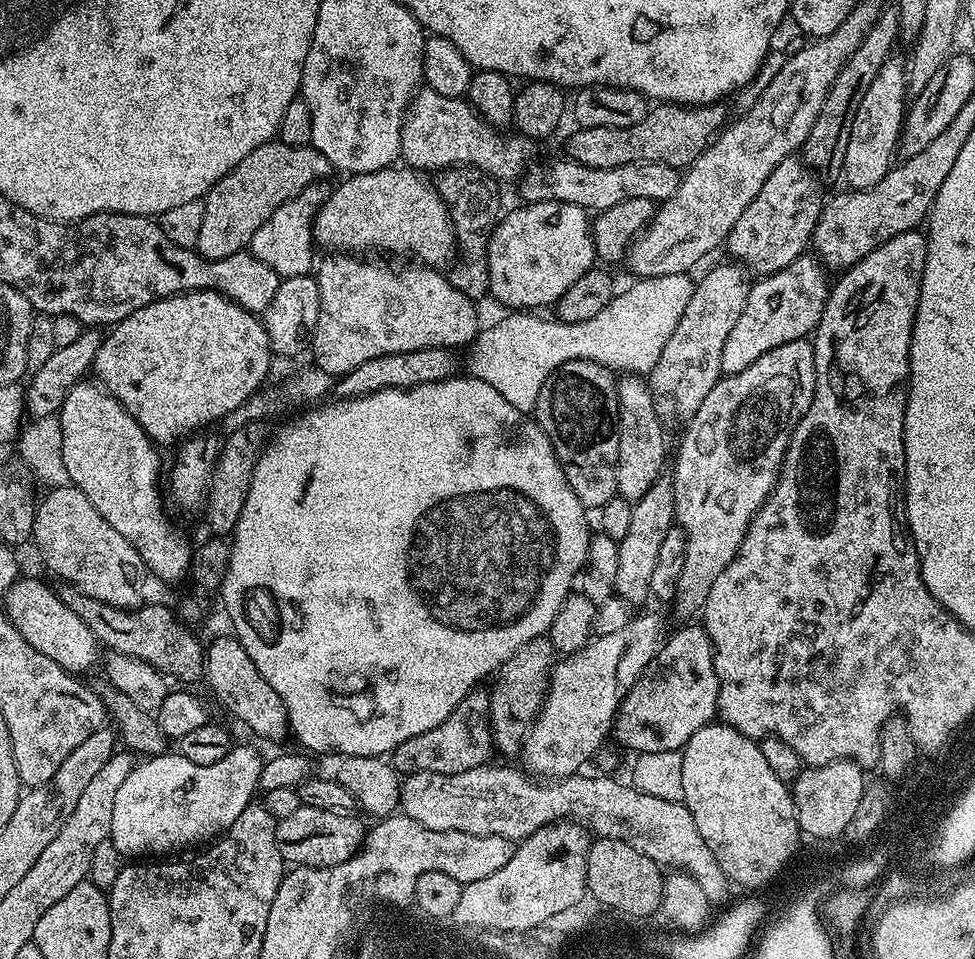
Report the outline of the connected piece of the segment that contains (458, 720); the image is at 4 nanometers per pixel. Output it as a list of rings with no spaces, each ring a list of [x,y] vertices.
[[[477,686],[454,706],[454,710],[434,730],[426,730],[406,742],[402,742],[390,754],[390,763],[397,773],[407,774],[409,772],[433,772],[434,774],[462,774],[462,770],[474,770],[478,766],[489,763],[494,756],[494,745],[492,742],[492,724],[488,720],[490,714],[489,693],[483,692],[483,687]]]

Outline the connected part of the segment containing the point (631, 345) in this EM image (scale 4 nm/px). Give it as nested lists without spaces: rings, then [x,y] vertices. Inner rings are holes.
[[[666,274],[665,276],[646,276],[635,281],[628,289],[613,296],[611,302],[599,314],[594,314],[586,322],[577,324],[553,323],[551,319],[543,320],[543,315],[529,314],[524,310],[516,310],[511,314],[504,314],[493,328],[481,327],[476,339],[470,345],[472,353],[468,356],[467,371],[476,379],[494,386],[510,406],[520,412],[531,413],[538,402],[538,394],[550,378],[550,374],[558,366],[568,360],[593,360],[604,367],[626,374],[647,374],[654,370],[658,358],[662,358],[662,350],[666,342],[670,342],[670,334],[674,334],[674,326],[678,326],[678,318],[686,310],[686,302],[690,302],[690,294],[694,287],[694,280],[688,274]]]

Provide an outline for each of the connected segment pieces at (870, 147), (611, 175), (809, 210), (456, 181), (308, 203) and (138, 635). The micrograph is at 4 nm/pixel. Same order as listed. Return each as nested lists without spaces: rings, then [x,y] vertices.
[[[889,58],[878,70],[874,82],[870,82],[870,90],[866,90],[862,106],[858,106],[858,114],[854,114],[854,126],[850,126],[850,142],[846,142],[846,158],[842,169],[842,180],[848,183],[845,185],[849,189],[876,188],[878,182],[882,182],[882,178],[886,178],[888,171],[893,168],[892,155],[895,157],[898,152],[909,96],[905,65],[899,64],[896,58]]]
[[[562,158],[552,160],[541,168],[529,167],[518,180],[519,199],[529,204],[537,204],[543,200],[561,200],[597,214],[618,202],[629,201],[630,198],[648,198],[655,202],[668,200],[678,190],[681,179],[681,169],[662,162],[631,162],[609,169],[595,169],[569,158]]]
[[[795,155],[786,157],[778,166],[774,166],[774,174],[770,174],[770,178],[766,178],[766,186],[762,186],[762,190],[758,190],[754,202],[750,202],[750,206],[746,206],[746,210],[742,210],[742,218],[738,218],[738,222],[734,222],[734,226],[730,230],[726,241],[726,249],[728,248],[729,254],[732,255],[729,257],[735,258],[743,264],[749,273],[761,277],[782,270],[786,266],[790,266],[790,262],[794,262],[799,256],[805,255],[820,212],[826,203],[826,196],[820,193],[819,182],[821,183],[817,173],[809,168],[803,159],[797,158]]]
[[[461,166],[446,168],[434,180],[434,187],[444,199],[448,207],[448,217],[452,220],[452,229],[456,232],[456,246],[459,259],[464,259],[453,272],[450,272],[452,285],[466,298],[480,302],[483,296],[489,295],[488,291],[488,237],[496,227],[501,215],[500,192],[497,181],[480,168]]]
[[[319,180],[306,190],[302,190],[292,200],[287,200],[258,230],[254,230],[254,238],[250,245],[250,251],[253,256],[257,256],[270,270],[274,270],[280,277],[285,276],[307,276],[313,271],[314,260],[312,264],[312,248],[314,241],[312,239],[312,224],[316,221],[317,207],[330,198],[333,185],[328,180]]]
[[[71,586],[61,587],[59,593],[62,602],[66,602],[66,606],[70,606],[70,610],[74,610],[74,614],[78,614],[78,618],[82,618],[82,622],[86,622],[86,626],[90,626],[90,634],[94,634],[94,638],[99,640],[101,645],[111,653],[120,652],[123,656],[133,656],[139,660],[145,660],[147,664],[153,664],[157,672],[163,672],[168,678],[177,676],[180,680],[196,680],[204,676],[205,645],[203,643],[200,645],[199,638],[190,629],[183,628],[183,626],[188,626],[182,623],[181,617],[173,609],[172,613],[166,605],[151,604],[151,602],[145,602],[139,608],[110,606],[110,602],[98,602],[98,598],[90,598],[79,588]]]

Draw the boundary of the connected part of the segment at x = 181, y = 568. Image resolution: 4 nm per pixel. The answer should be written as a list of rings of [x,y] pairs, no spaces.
[[[81,382],[75,384],[74,387],[66,394],[66,402],[62,402],[58,413],[62,428],[62,462],[65,463],[65,470],[69,474],[71,487],[82,490],[86,494],[86,498],[90,498],[90,503],[94,506],[94,510],[98,510],[98,514],[102,514],[102,518],[106,518],[106,522],[110,522],[110,526],[114,526],[114,530],[118,530],[118,534],[122,534],[122,538],[126,538],[126,542],[130,542],[134,546],[134,550],[138,550],[138,554],[144,559],[144,567],[149,573],[152,572],[160,580],[180,580],[189,575],[192,567],[192,558],[194,555],[193,545],[188,545],[187,540],[166,520],[165,514],[162,512],[162,502],[158,499],[158,484],[162,482],[162,472],[160,476],[160,456],[157,445],[142,430],[142,426],[138,426],[138,422],[122,405],[116,401],[109,392],[107,392],[99,383]]]

